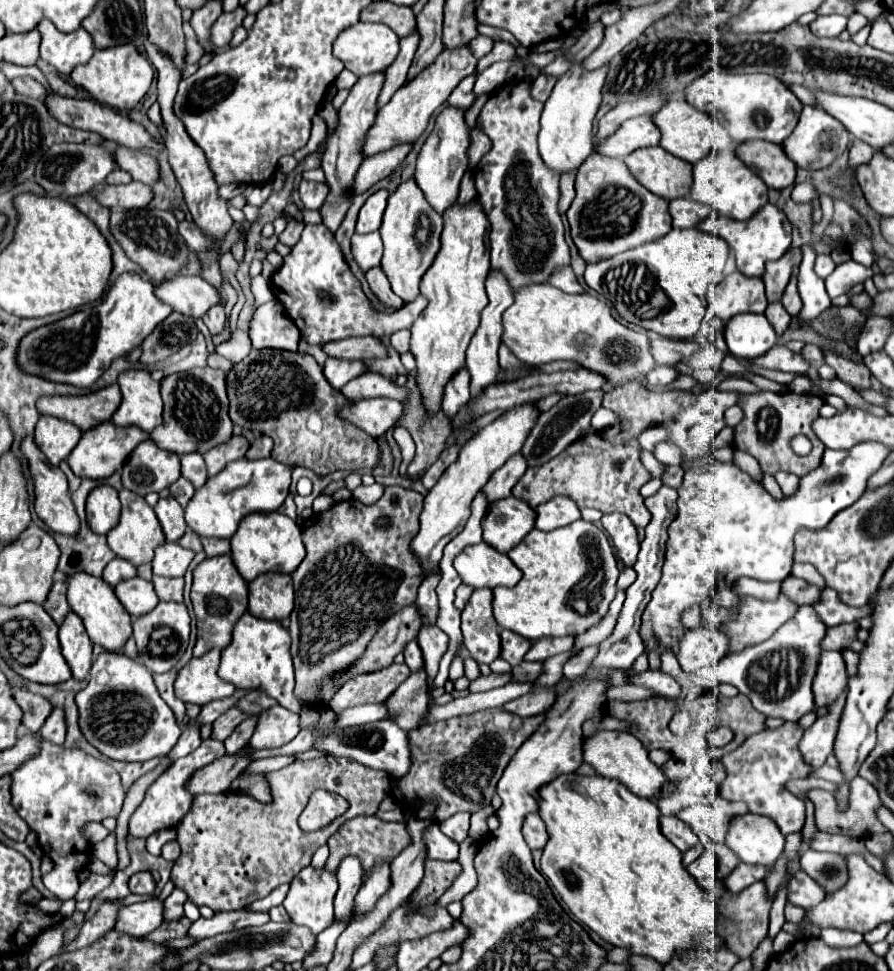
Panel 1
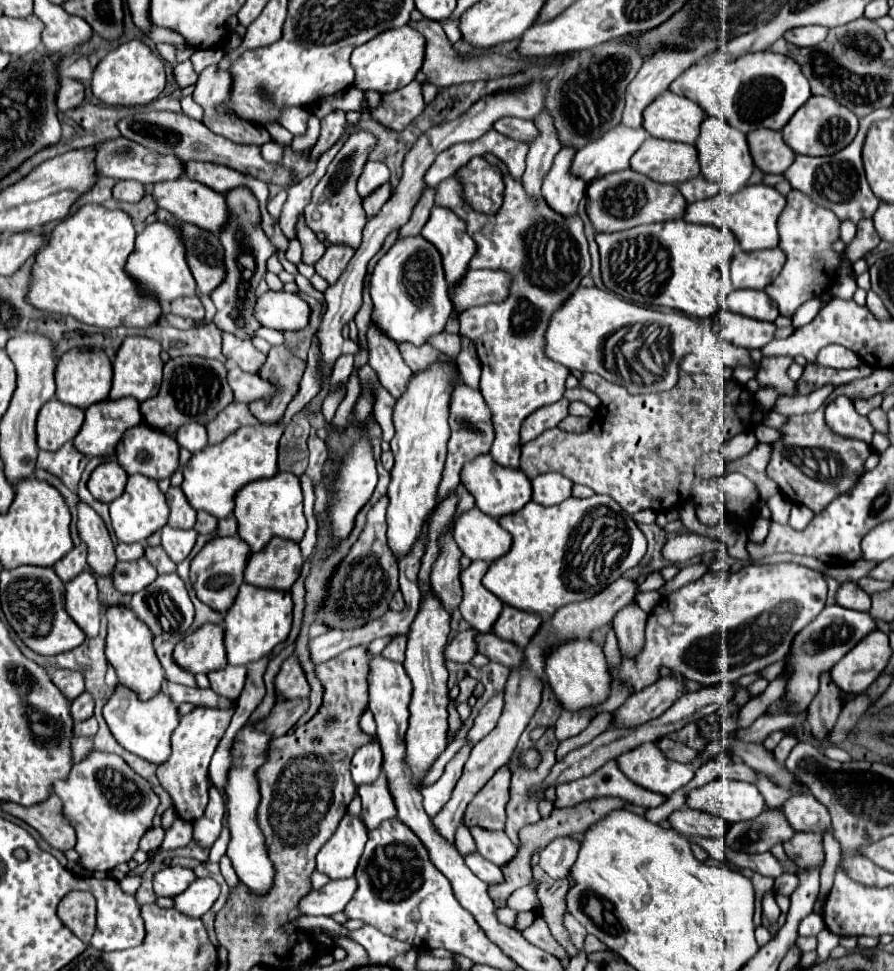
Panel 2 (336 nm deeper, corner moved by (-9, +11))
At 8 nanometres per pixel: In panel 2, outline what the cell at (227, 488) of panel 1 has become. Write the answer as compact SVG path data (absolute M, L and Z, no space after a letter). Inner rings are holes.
M310 347L308 353L308 365L300 383L300 391L298 395L288 403L288 409L284 413L284 417L274 425L264 425L258 423L254 427L240 427L238 431L234 431L232 435L228 435L222 443L216 445L206 445L202 451L196 451L190 461L184 465L182 473L184 473L184 481L182 481L182 491L188 499L188 503L200 511L208 511L210 515L214 515L216 519L224 519L228 515L232 515L234 511L234 495L238 489L242 489L246 483L262 479L262 477L274 477L278 473L278 465L276 465L276 451L278 451L278 441L284 433L284 427L290 423L290 419L304 409L304 405L308 401L312 401L318 395L318 347Z

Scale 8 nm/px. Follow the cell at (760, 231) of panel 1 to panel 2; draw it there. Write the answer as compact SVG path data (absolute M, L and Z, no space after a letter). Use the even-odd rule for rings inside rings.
M762 183L746 185L742 191L738 191L734 195L726 195L726 191L720 191L716 197L710 197L710 199L704 199L698 203L690 203L686 207L684 221L700 223L700 225L714 225L719 228L730 227L730 231L736 235L736 253L743 251L742 249L744 251L772 249L778 245L776 219L782 213L784 205L786 205L786 199L774 187L768 187Z

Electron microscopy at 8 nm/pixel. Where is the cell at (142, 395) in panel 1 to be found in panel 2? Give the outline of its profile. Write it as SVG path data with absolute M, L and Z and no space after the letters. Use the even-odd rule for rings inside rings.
M142 335L126 337L116 353L114 359L114 377L112 377L112 389L110 399L120 397L134 397L138 401L146 401L154 395L158 395L158 387L162 381L162 359L160 359L160 343Z

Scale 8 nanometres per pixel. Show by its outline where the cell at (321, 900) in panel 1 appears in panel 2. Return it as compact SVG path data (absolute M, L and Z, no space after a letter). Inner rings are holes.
M346 813L336 829L336 833L326 841L326 845L316 855L316 869L330 875L330 879L352 877L358 859L364 851L368 839L368 829L360 817Z

